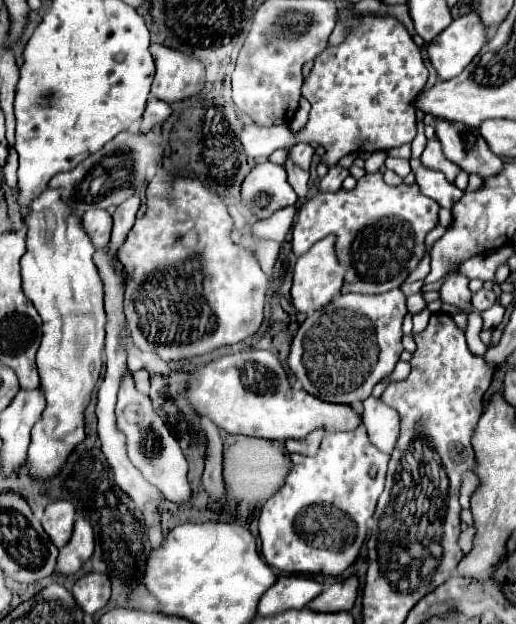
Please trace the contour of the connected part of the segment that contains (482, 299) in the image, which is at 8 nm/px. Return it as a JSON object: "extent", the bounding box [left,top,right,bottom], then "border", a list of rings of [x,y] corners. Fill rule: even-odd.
{"extent":[472,288,496,312],"border":[[[482,288],[480,292],[472,294],[472,308],[476,308],[478,312],[488,310],[488,308],[490,308],[490,306],[494,306],[494,304],[496,304],[496,294],[494,294],[492,290]]]}

